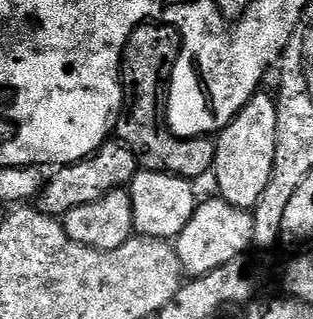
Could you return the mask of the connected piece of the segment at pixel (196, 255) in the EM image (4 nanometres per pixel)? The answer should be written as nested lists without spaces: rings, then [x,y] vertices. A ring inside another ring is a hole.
[[[220,197],[198,202],[191,221],[187,221],[183,233],[177,236],[175,246],[186,276],[206,275],[211,269],[219,269],[219,265],[244,256],[248,252],[245,250],[254,246],[253,216],[246,208],[231,205]]]

